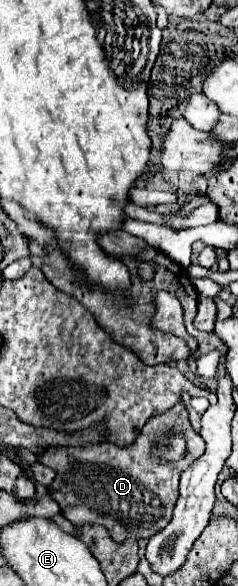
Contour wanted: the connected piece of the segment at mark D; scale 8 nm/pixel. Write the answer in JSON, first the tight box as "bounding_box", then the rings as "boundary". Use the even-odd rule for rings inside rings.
{"bounding_box":[37,403,205,543],"boundary":[[[177,403],[175,407],[153,415],[145,423],[139,439],[127,449],[119,449],[111,443],[85,443],[81,447],[45,447],[43,451],[37,453],[37,461],[45,463],[47,467],[51,467],[57,473],[53,483],[47,489],[49,489],[51,499],[55,499],[59,503],[61,513],[73,525],[85,525],[85,523],[101,525],[109,531],[109,535],[115,543],[123,543],[131,537],[133,539],[149,539],[171,521],[173,507],[179,497],[181,471],[187,469],[195,459],[199,459],[203,455],[203,451],[205,451],[203,437],[193,429],[187,407],[183,403]],[[173,435],[183,435],[183,439],[187,443],[185,455],[179,461],[165,461],[165,459],[153,455],[155,449],[163,447],[163,437],[173,437]]]}

